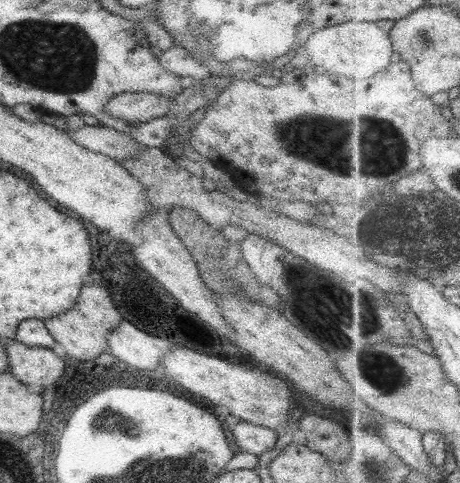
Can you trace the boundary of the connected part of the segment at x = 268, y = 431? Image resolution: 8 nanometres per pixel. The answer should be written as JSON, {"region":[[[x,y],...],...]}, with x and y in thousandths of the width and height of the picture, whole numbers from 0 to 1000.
{"region":[[[517,874],[504,892],[515,932],[561,942],[591,932],[604,915],[604,896],[580,882]]]}

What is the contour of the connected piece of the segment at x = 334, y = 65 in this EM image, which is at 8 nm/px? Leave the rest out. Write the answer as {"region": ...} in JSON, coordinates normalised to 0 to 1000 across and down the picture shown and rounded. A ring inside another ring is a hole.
{"region":[[[752,46],[739,54],[713,54],[691,62],[665,87],[665,104],[683,133],[704,137],[713,149],[770,157],[770,153],[822,153],[843,141],[857,124],[857,87],[822,46]]]}

